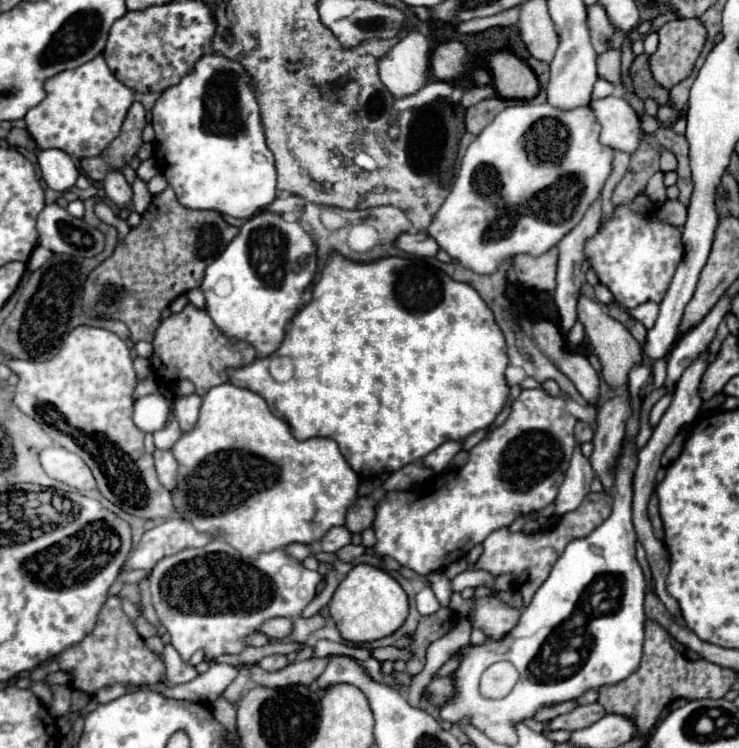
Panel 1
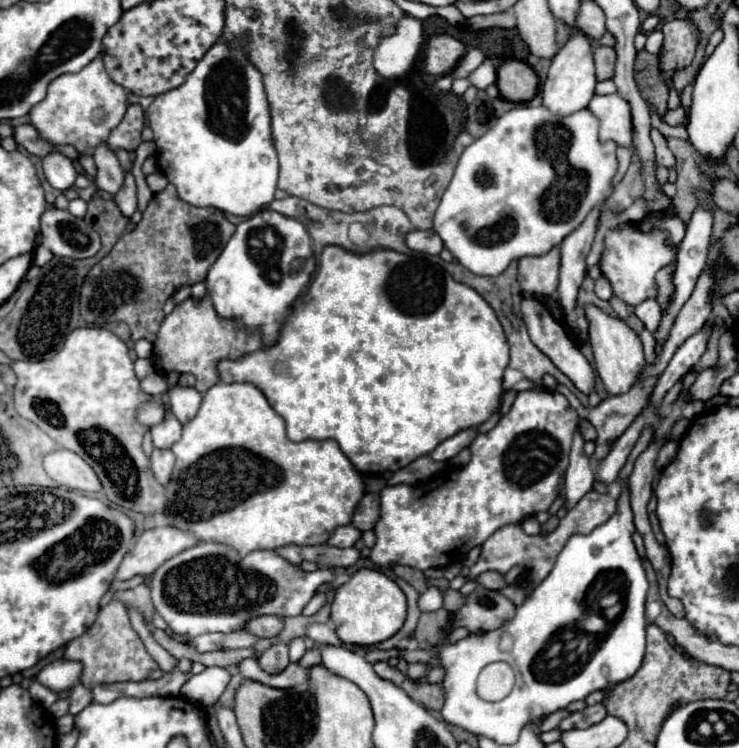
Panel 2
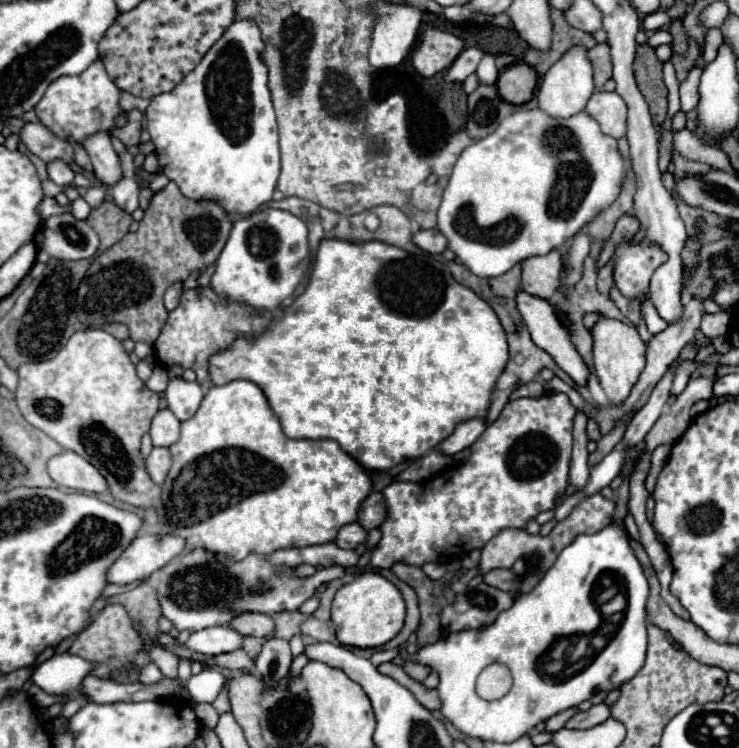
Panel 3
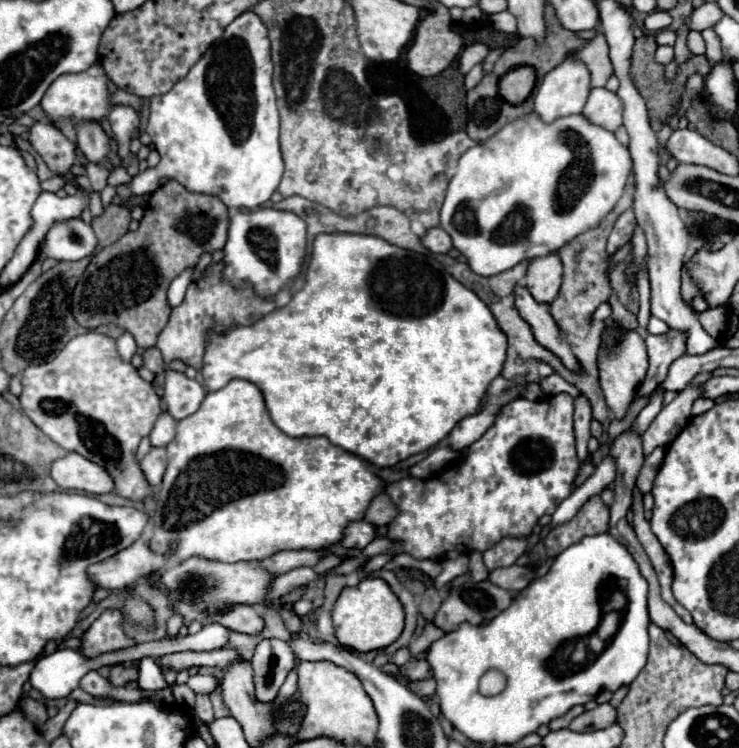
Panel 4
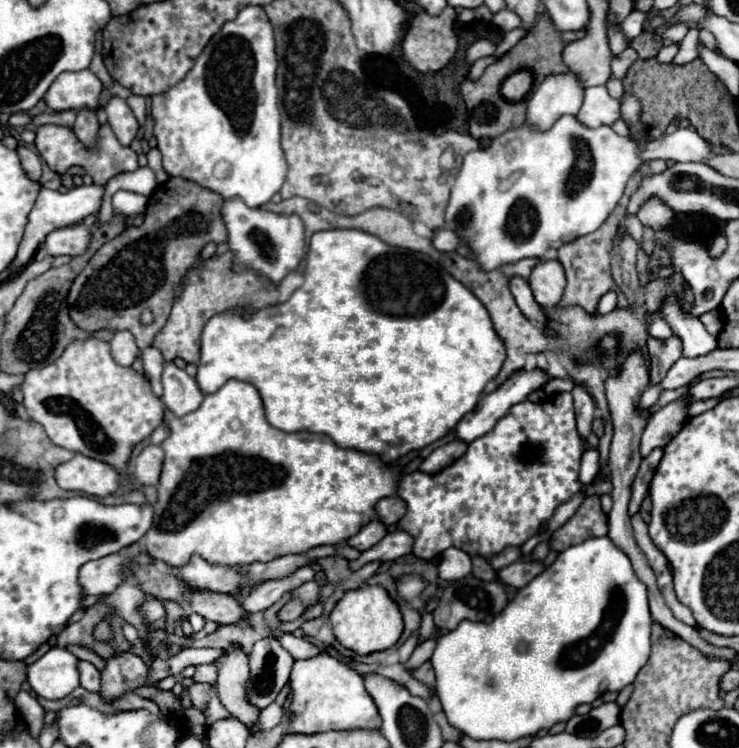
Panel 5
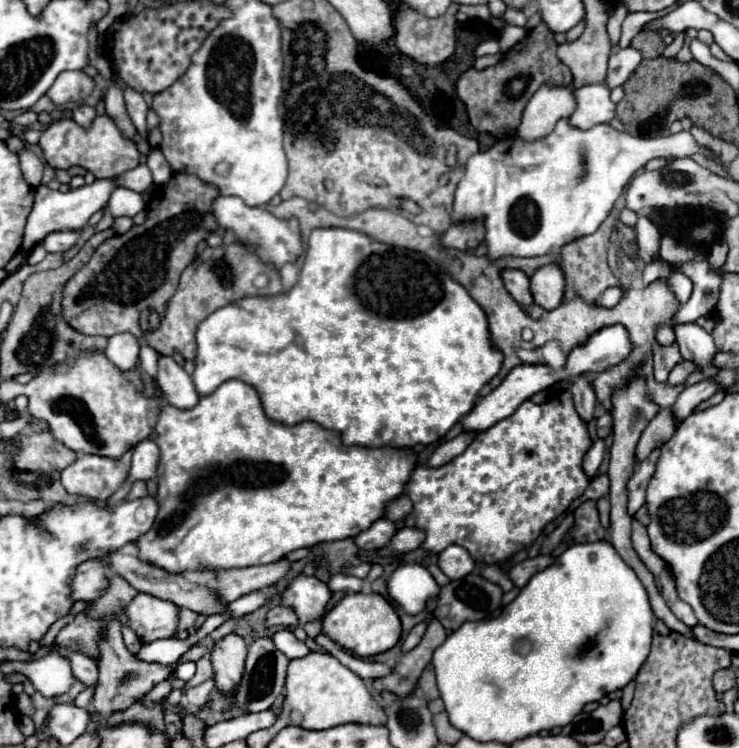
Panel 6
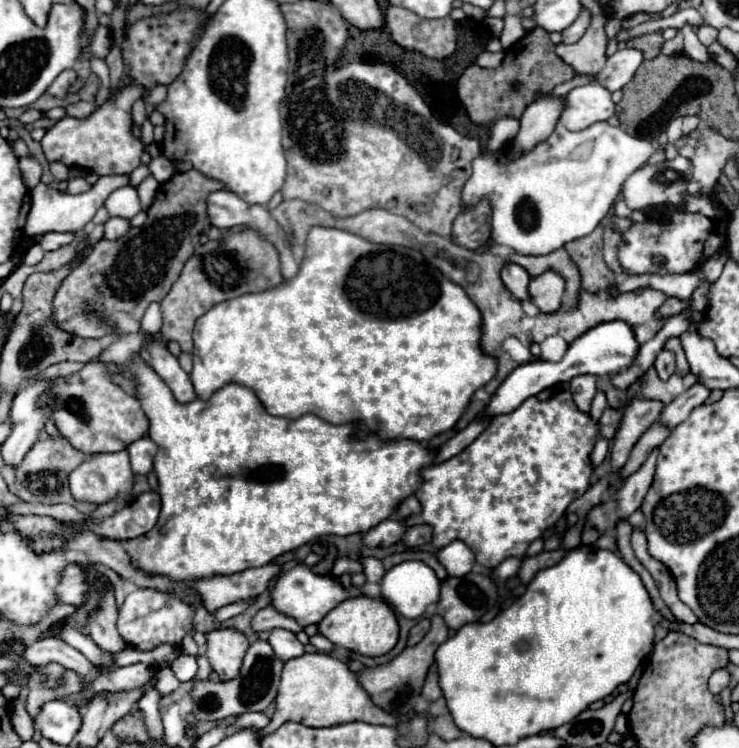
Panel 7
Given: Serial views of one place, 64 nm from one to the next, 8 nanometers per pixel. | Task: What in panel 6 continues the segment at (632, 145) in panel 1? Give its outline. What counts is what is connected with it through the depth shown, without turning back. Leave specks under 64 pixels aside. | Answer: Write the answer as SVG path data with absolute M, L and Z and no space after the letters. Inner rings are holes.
M592 84L574 90L578 98L576 112L570 116L570 124L588 130L598 124L608 124L616 116L616 104L610 100L610 88L606 84Z

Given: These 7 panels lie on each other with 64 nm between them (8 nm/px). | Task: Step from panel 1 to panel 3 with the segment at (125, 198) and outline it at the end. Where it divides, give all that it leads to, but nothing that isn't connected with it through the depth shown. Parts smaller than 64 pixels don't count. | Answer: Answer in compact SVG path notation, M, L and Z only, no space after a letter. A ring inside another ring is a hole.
M100 132L84 140L84 148L94 164L94 176L102 182L102 186L116 186L122 180L122 166L118 154L112 148L110 134Z

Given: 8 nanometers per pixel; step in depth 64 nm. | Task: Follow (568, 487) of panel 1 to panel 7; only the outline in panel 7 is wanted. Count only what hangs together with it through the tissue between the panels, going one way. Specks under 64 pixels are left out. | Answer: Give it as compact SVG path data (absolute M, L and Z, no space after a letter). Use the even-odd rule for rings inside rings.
M576 376L570 380L570 392L572 392L574 402L576 402L580 412L586 412L586 414L590 412L592 400L598 392L596 382L598 382L596 376Z

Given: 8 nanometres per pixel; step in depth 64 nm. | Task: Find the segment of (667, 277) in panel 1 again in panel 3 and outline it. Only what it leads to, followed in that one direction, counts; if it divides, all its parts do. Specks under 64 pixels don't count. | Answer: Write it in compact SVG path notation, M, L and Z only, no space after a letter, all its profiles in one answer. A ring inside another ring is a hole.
M622 240L616 244L612 262L612 278L622 296L630 300L644 300L648 296L648 286L654 270L668 260L666 252L652 240L640 240L632 244Z

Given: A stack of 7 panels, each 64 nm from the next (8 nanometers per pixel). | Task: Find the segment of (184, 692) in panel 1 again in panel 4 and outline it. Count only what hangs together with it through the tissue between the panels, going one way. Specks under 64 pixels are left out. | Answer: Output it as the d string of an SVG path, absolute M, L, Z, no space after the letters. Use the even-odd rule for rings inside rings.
M196 674L189 678L187 685L196 694L212 694L215 689L219 686L220 680L216 680L213 675L201 675Z

